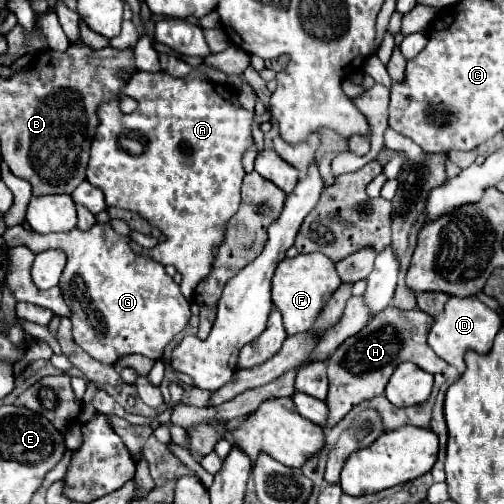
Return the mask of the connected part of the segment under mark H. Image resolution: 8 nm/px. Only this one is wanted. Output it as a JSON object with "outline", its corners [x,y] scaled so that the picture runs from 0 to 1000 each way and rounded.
{"outline":[[[772,605],[760,613],[760,621],[736,629],[736,637],[720,649],[720,657],[704,661],[673,692],[661,700],[661,708],[649,716],[649,740],[653,740],[653,835],[649,847],[669,843],[692,815],[696,808],[752,788],[764,776],[764,764],[776,748],[776,740],[788,732],[792,720],[815,716],[831,724],[847,740],[879,740],[887,720],[855,696],[847,685],[847,661],[855,649],[859,629],[839,621],[835,613],[815,613],[815,617],[796,617]]]}

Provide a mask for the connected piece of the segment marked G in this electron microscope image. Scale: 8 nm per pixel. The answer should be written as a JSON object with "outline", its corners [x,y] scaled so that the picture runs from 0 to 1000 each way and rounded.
{"outline":[[[188,442],[177,458],[145,454],[137,462],[93,466],[34,446],[14,454],[6,474],[18,490],[50,486],[62,498],[129,498],[133,530],[117,569],[145,621],[145,673],[200,720],[228,720],[232,708],[252,700],[315,712],[343,669],[375,641],[375,601],[343,550],[327,542],[323,526],[264,502],[256,494],[256,470],[232,466],[216,442]]]}

